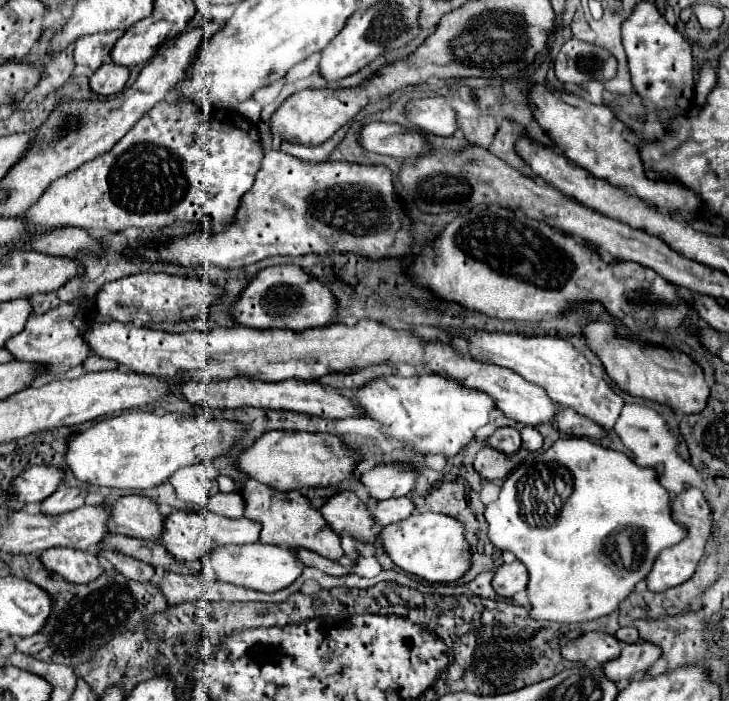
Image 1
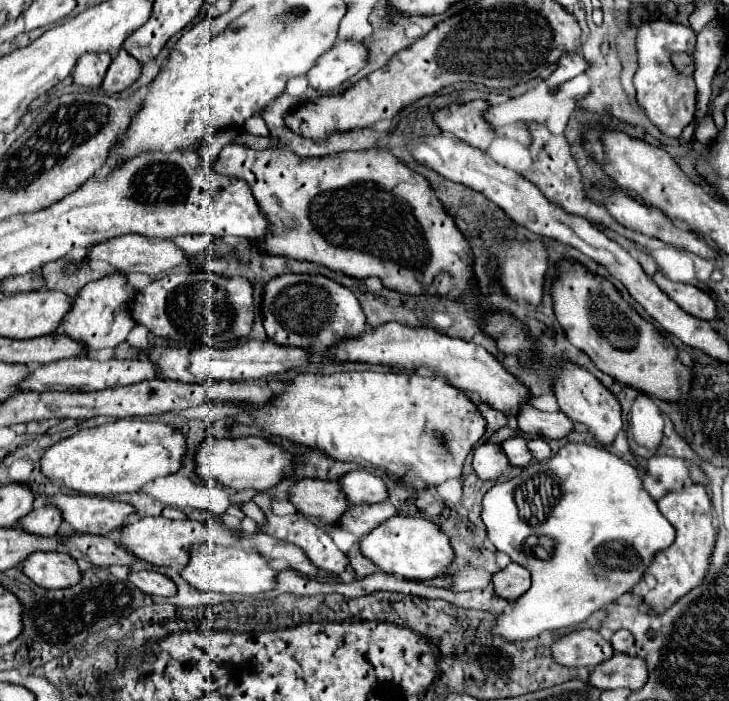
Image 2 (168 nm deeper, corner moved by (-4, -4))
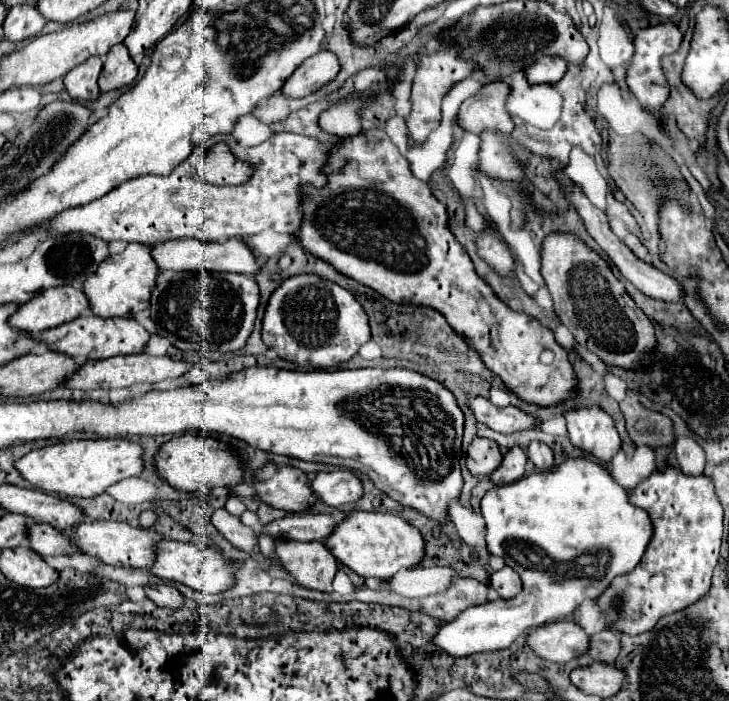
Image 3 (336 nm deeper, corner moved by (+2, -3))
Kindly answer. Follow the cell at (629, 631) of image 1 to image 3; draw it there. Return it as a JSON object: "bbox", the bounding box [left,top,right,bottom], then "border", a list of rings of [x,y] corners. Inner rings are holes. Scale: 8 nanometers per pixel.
{"bbox":[588,630,620,664],"border":[[[604,630],[590,638],[588,654],[592,656],[592,660],[612,664],[616,660],[618,652],[620,652],[620,638],[614,630]]]}

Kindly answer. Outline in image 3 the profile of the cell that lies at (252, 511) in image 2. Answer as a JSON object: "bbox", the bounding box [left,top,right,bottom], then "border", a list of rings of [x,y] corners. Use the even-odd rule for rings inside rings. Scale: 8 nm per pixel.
{"bbox":[258,535,275,558],"border":[[[260,535],[258,537],[258,546],[261,554],[265,558],[273,558],[275,553],[275,539],[268,535]]]}

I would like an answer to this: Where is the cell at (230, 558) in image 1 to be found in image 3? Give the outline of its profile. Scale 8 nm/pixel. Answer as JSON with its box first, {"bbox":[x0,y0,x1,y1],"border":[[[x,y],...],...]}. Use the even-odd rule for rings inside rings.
{"bbox":[150,540,236,594],"border":[[[162,540],[158,544],[156,562],[150,572],[162,580],[180,582],[204,594],[222,594],[236,584],[236,570],[230,562],[214,548],[198,548],[192,542],[178,542],[178,540]]]}

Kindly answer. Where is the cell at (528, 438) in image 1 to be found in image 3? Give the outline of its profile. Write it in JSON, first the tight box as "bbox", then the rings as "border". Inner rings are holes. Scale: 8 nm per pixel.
{"bbox":[528,442,554,470],"border":[[[530,442],[528,458],[538,470],[550,470],[554,466],[554,454],[544,442]]]}

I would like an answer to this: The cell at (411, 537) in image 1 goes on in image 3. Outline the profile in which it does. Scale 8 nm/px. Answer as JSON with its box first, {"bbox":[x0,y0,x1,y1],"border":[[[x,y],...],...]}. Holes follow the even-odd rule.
{"bbox":[324,510,426,580],"border":[[[354,510],[342,524],[338,524],[338,528],[334,528],[334,532],[324,542],[334,558],[352,568],[358,576],[378,580],[388,580],[404,568],[418,566],[422,562],[422,556],[426,554],[426,544],[418,528],[406,524],[406,520],[402,520],[400,516],[382,512]]]}

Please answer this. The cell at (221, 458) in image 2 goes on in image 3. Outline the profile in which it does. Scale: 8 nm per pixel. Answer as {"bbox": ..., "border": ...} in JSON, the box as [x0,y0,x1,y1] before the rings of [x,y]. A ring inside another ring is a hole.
{"bbox":[156,434,244,492],"border":[[[182,434],[178,438],[168,440],[160,452],[156,454],[158,474],[168,480],[172,488],[184,492],[196,492],[202,488],[234,488],[244,482],[244,468],[238,454],[222,440],[210,436],[192,436]]]}

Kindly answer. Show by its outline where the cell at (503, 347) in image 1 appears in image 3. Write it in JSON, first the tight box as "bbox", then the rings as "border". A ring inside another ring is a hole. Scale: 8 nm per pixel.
{"bbox":[564,406,620,462],"border":[[[582,406],[564,412],[568,422],[568,436],[574,446],[600,458],[602,462],[612,460],[620,448],[620,436],[612,416],[600,406]]]}

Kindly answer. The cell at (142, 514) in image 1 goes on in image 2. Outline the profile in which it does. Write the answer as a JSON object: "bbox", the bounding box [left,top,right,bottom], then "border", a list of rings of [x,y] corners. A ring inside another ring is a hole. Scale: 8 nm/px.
{"bbox":[48,495,134,535],"border":[[[52,495],[48,505],[56,507],[76,533],[92,535],[108,535],[108,529],[120,529],[126,517],[134,513],[134,507],[128,503],[90,495]]]}

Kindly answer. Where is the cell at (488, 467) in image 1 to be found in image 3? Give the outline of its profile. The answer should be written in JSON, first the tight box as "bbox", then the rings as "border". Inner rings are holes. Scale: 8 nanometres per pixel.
{"bbox":[466,438,502,476],"border":[[[474,438],[466,452],[466,468],[474,476],[486,476],[492,474],[494,468],[502,462],[500,448],[494,440],[488,438]]]}

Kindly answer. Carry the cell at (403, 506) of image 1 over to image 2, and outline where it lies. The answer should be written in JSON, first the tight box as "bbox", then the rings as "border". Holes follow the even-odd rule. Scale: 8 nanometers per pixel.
{"bbox":[334,501,398,537],"border":[[[384,501],[384,503],[374,503],[374,505],[352,505],[338,523],[334,523],[336,529],[344,529],[348,533],[354,533],[356,537],[362,537],[364,533],[370,533],[376,525],[382,521],[398,515],[398,509]]]}

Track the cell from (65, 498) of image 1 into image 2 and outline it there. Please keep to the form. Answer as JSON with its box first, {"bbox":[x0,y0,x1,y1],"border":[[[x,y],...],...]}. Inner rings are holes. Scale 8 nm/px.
{"bbox":[16,507,62,537],"border":[[[36,507],[16,523],[16,529],[22,529],[26,533],[40,535],[40,537],[54,537],[60,525],[62,525],[60,515],[54,509]]]}

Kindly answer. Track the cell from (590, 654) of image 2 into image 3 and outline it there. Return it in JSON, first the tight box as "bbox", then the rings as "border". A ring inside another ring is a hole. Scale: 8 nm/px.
{"bbox":[528,620,590,664],"border":[[[560,620],[534,628],[528,636],[528,646],[542,660],[566,664],[588,652],[590,636],[576,622]]]}

